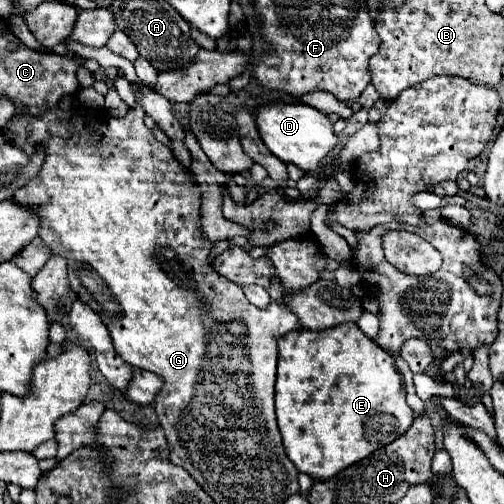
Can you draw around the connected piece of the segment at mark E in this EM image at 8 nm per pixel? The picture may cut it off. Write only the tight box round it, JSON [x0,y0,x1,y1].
[275,323,415,481]

